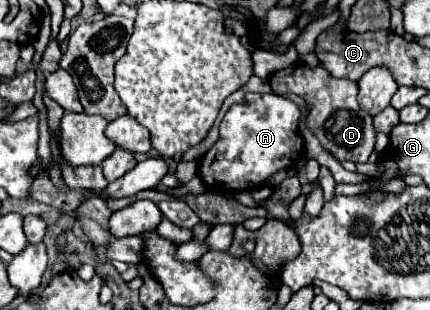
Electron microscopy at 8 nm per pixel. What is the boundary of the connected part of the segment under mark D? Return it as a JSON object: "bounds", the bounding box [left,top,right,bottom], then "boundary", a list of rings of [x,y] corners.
{"bounds":[268,63,376,163],"boundary":[[[294,63],[282,71],[276,71],[268,79],[268,83],[278,95],[294,93],[310,103],[308,127],[320,139],[322,147],[328,149],[338,161],[352,161],[352,163],[368,161],[370,153],[374,151],[376,129],[372,125],[372,115],[362,111],[356,101],[358,83],[350,79],[336,79],[326,69],[308,67],[304,63]]]}

